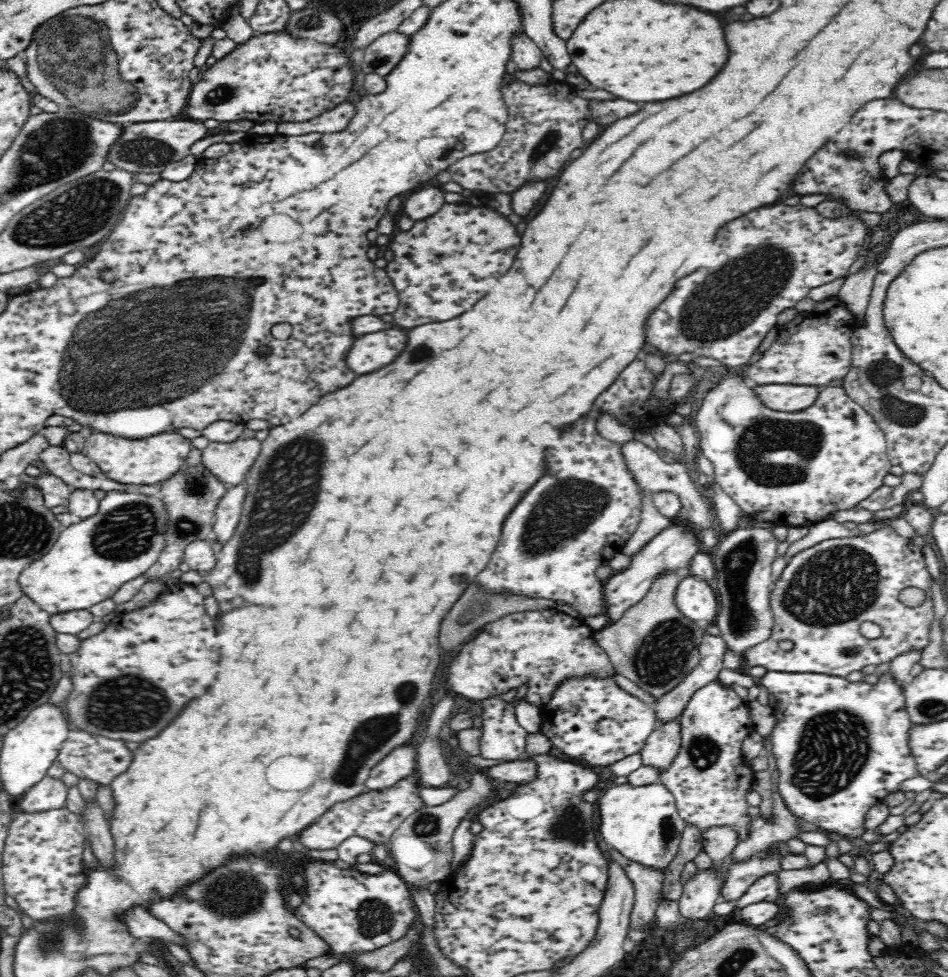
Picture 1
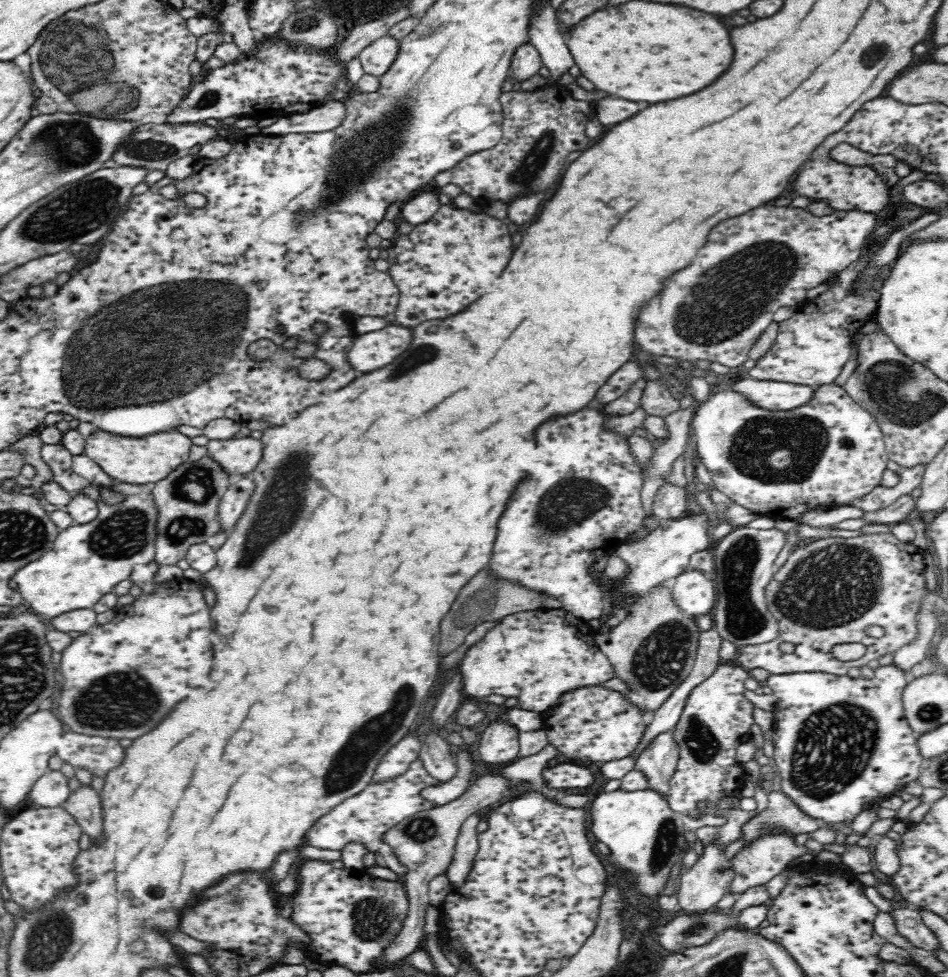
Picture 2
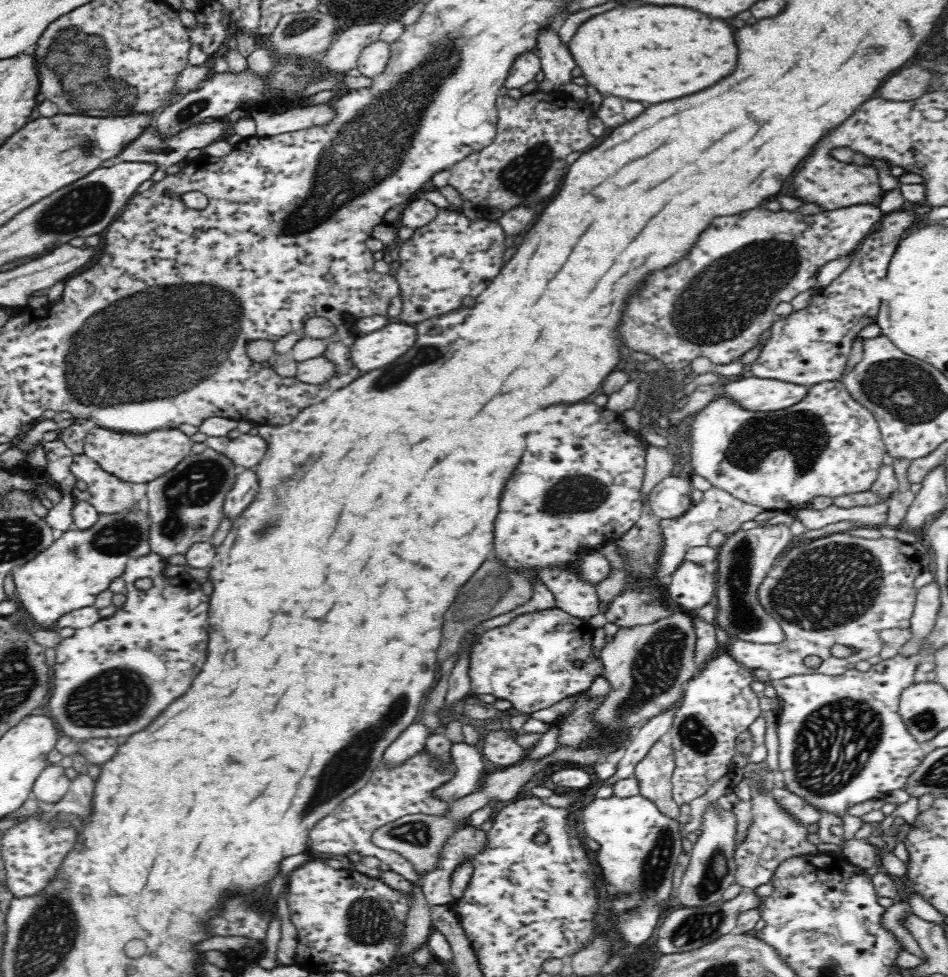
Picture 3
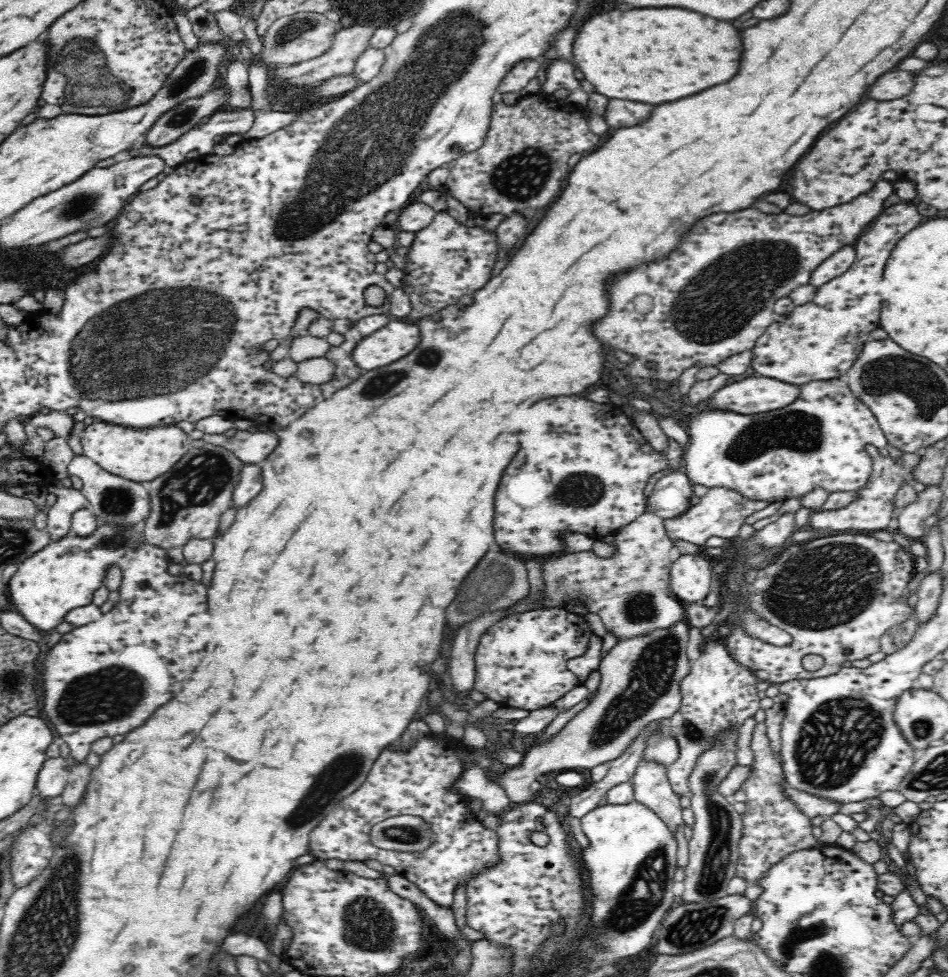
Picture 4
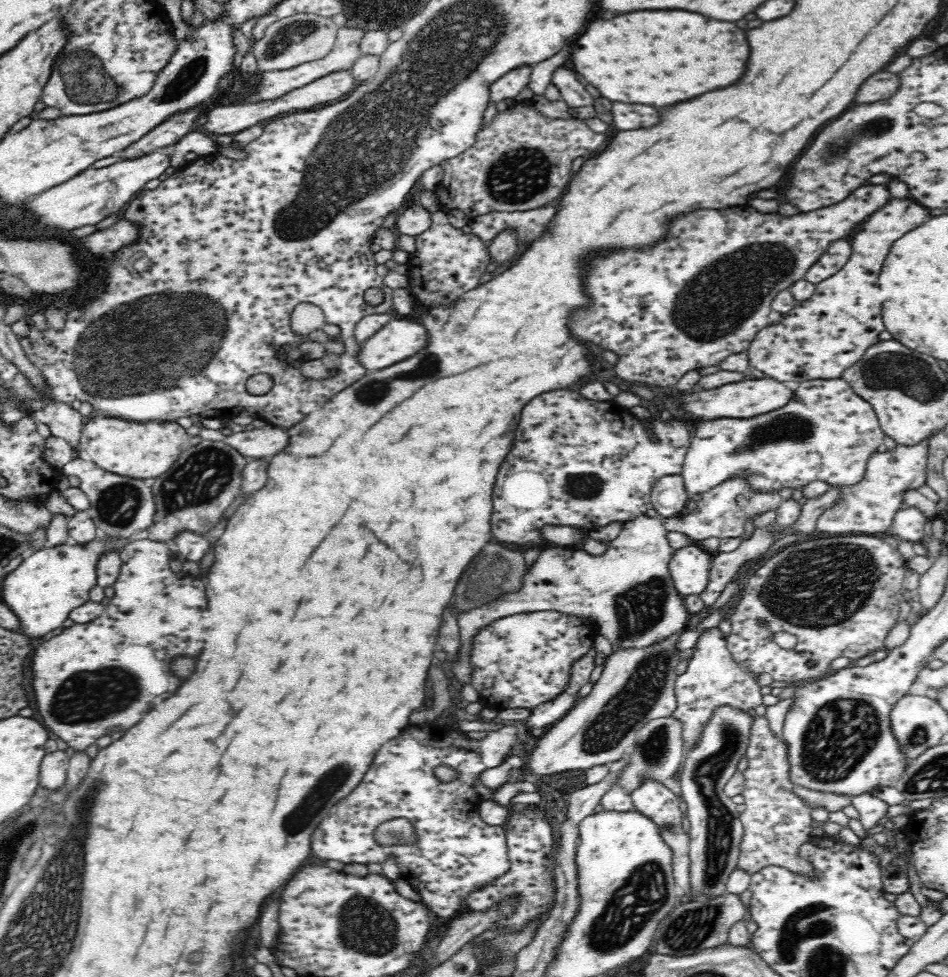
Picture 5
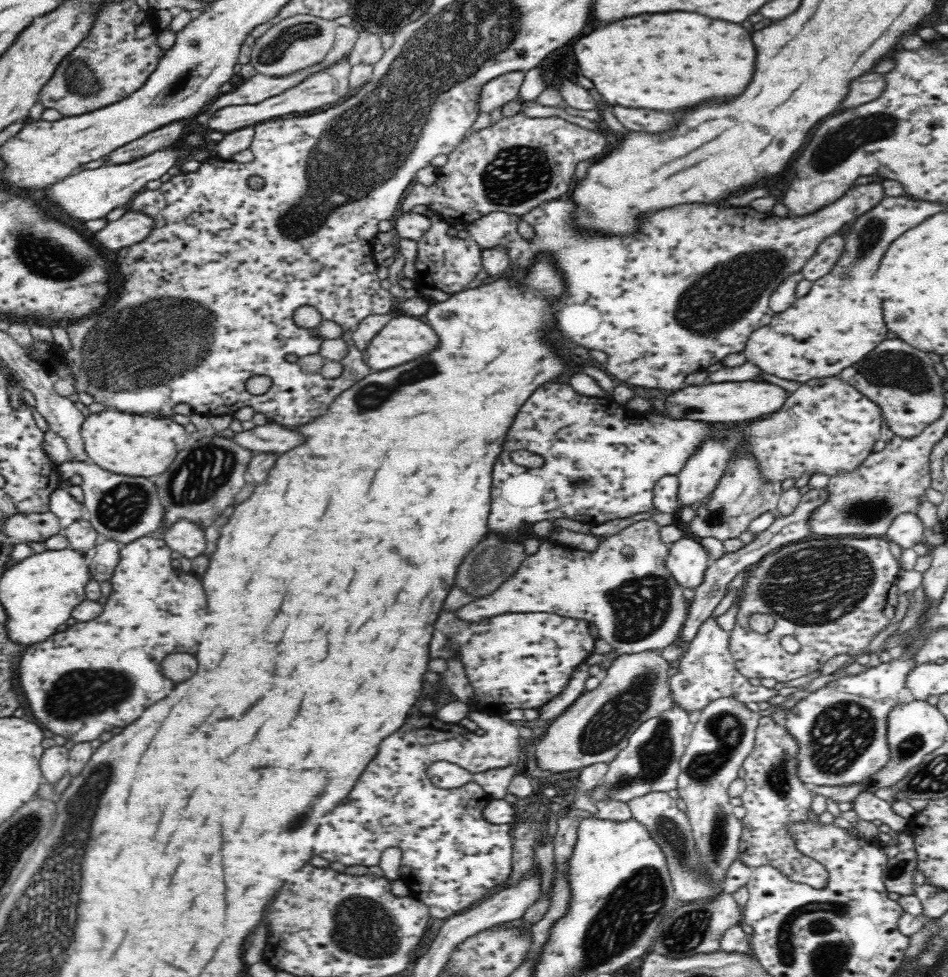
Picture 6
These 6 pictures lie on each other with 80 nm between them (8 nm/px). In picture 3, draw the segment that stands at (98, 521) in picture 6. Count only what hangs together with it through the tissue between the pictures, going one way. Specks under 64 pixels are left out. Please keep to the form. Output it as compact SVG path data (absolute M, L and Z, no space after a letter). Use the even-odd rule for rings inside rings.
M84 453L73 456L71 471L77 480L82 480L88 485L85 497L99 514L114 514L124 512L128 508L136 508L137 503L130 483L104 471L97 462Z

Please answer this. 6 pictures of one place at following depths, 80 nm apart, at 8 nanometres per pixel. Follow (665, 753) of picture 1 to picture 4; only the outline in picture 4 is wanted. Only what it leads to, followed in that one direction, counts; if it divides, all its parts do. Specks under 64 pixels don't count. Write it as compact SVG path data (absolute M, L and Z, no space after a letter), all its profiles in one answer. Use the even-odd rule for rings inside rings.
M643 760L631 780L635 799L653 810L670 828L682 824L682 806L667 775L668 766L657 760Z

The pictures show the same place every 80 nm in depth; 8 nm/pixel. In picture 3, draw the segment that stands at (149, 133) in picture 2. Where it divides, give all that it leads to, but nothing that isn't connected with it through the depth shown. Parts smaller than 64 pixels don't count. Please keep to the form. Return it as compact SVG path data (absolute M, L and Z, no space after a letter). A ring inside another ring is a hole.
M246 116L240 118L237 122L228 122L222 119L214 119L211 123L198 123L196 125L188 126L184 128L184 131L177 133L170 137L162 137L157 126L150 124L144 128L143 134L138 136L131 144L128 144L118 155L118 160L122 162L142 162L143 164L156 164L158 168L166 169L173 164L178 164L189 159L196 154L197 151L205 148L211 143L220 140L220 132L226 130L226 128L232 128L236 134L241 137L254 137L257 133L255 127L255 120Z

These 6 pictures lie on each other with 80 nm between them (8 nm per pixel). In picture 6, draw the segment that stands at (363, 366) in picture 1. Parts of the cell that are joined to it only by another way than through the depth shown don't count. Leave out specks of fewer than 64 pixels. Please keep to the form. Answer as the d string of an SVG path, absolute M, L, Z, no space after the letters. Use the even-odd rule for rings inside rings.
M400 315L388 321L388 324L385 324L382 330L368 342L368 346L364 348L366 350L364 360L368 368L373 371L386 370L406 364L418 356L424 356L424 352L430 352L432 348L436 348L436 336L432 332L432 327L418 318Z

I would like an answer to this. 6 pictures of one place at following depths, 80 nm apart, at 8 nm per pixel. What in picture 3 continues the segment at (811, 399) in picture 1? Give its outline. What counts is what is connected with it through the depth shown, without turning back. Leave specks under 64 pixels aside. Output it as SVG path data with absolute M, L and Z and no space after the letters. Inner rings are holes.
M747 377L729 382L724 388L724 394L728 398L735 400L740 407L754 412L772 412L774 410L785 410L803 401L808 394L809 387L800 384L786 383L781 380L761 379Z

